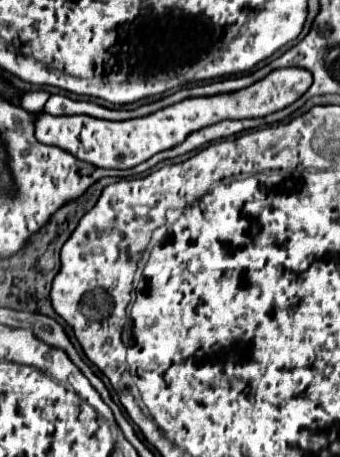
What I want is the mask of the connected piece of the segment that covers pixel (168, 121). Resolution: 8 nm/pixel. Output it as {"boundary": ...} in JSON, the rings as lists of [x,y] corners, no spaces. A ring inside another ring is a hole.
{"boundary":[[[286,67],[286,69],[272,71],[262,81],[246,89],[240,89],[234,93],[210,95],[210,97],[190,97],[140,119],[104,121],[104,119],[88,117],[88,115],[52,117],[52,115],[40,113],[36,121],[36,139],[44,145],[56,145],[96,167],[130,169],[148,161],[160,151],[180,145],[190,133],[210,127],[214,123],[220,123],[226,119],[256,119],[256,117],[264,117],[274,111],[280,111],[288,107],[292,101],[300,99],[300,95],[304,95],[304,91],[310,85],[312,85],[310,71],[304,71],[300,67]]]}

